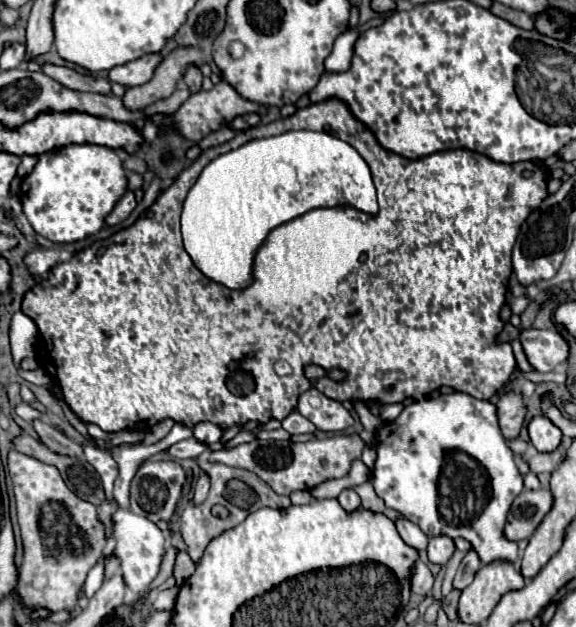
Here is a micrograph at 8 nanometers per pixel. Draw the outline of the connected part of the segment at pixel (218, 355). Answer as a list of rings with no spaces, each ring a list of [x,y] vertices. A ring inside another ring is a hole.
[[[325,100],[325,102],[317,102],[317,104],[309,104],[307,108],[299,108],[293,116],[289,118],[281,118],[275,120],[271,124],[259,124],[255,128],[237,132],[237,136],[221,146],[209,148],[205,150],[189,168],[185,168],[175,182],[163,190],[159,194],[159,198],[155,200],[155,204],[151,208],[147,208],[135,224],[131,224],[125,230],[119,230],[117,234],[95,242],[93,246],[85,248],[83,252],[75,254],[69,262],[61,262],[55,268],[51,268],[51,272],[47,274],[47,278],[43,278],[41,282],[37,282],[25,296],[21,310],[37,324],[41,340],[45,344],[45,350],[55,366],[55,378],[63,390],[65,402],[69,404],[69,408],[83,420],[83,422],[93,422],[97,424],[101,430],[113,434],[113,432],[121,432],[121,430],[139,430],[141,426],[155,426],[157,422],[171,418],[175,422],[181,422],[189,428],[193,428],[199,422],[213,422],[219,428],[227,430],[235,424],[245,424],[245,422],[269,422],[271,418],[275,420],[283,420],[287,414],[293,412],[293,408],[297,406],[297,398],[301,392],[305,392],[307,388],[311,388],[309,380],[303,374],[303,368],[307,364],[317,364],[325,370],[331,368],[339,368],[343,372],[347,372],[347,380],[335,382],[331,378],[319,378],[315,388],[319,392],[323,392],[325,396],[329,396],[331,400],[337,402],[345,402],[345,400],[361,400],[363,404],[371,404],[371,402],[379,402],[379,404],[393,404],[393,402],[403,402],[405,398],[413,398],[413,400],[421,400],[425,396],[429,396],[433,390],[441,388],[441,386],[451,386],[457,392],[465,392],[473,398],[479,400],[489,400],[491,396],[495,396],[511,378],[513,370],[515,370],[515,356],[511,346],[505,344],[497,344],[497,336],[503,330],[503,322],[499,318],[499,312],[505,304],[505,294],[509,288],[509,278],[511,278],[511,248],[515,244],[515,238],[519,234],[519,228],[523,224],[523,220],[527,220],[527,216],[539,208],[539,204],[549,196],[547,192],[547,176],[549,170],[541,164],[541,162],[515,162],[515,164],[503,164],[503,162],[495,162],[479,152],[471,152],[465,148],[457,148],[457,150],[443,150],[443,152],[435,152],[429,156],[423,156],[419,160],[407,160],[395,152],[389,152],[385,148],[381,148],[381,144],[375,140],[375,134],[359,120],[355,120],[353,112],[347,108],[347,104],[343,104],[343,100]],[[291,128],[307,128],[307,130],[317,130],[321,132],[321,128],[325,132],[337,134],[343,142],[351,144],[361,156],[363,160],[369,164],[371,174],[373,174],[373,182],[377,188],[377,200],[379,200],[379,212],[375,216],[367,216],[367,214],[343,214],[341,208],[313,208],[311,212],[305,212],[303,216],[297,216],[295,220],[289,220],[287,224],[281,224],[279,228],[273,228],[267,236],[267,240],[259,246],[259,252],[255,254],[255,268],[253,268],[253,284],[249,284],[245,290],[229,290],[223,288],[223,284],[215,284],[213,280],[207,280],[207,276],[203,276],[199,272],[199,268],[195,268],[191,256],[185,252],[183,242],[181,242],[181,230],[179,230],[179,216],[181,216],[181,206],[183,200],[189,192],[189,188],[195,184],[197,176],[201,174],[201,170],[215,160],[219,154],[225,154],[229,150],[239,148],[241,144],[255,140],[255,138],[265,138],[265,136],[275,136],[279,132],[289,132]],[[525,168],[533,168],[533,176],[531,178],[523,178],[523,170]],[[423,220],[479,220],[479,224],[423,224]],[[339,228],[349,228],[349,238],[347,244],[343,246],[341,254],[329,254],[329,260],[321,260],[321,234],[323,236],[339,236]],[[347,272],[363,272],[363,276],[347,276]],[[277,360],[285,360],[289,362],[289,366],[293,368],[293,374],[289,376],[277,376],[273,370],[273,364]],[[235,372],[247,372],[247,376],[251,376],[251,384],[255,384],[255,388],[251,388],[251,392],[231,392],[231,388],[227,388],[227,380],[231,380],[231,376],[235,376]]]

